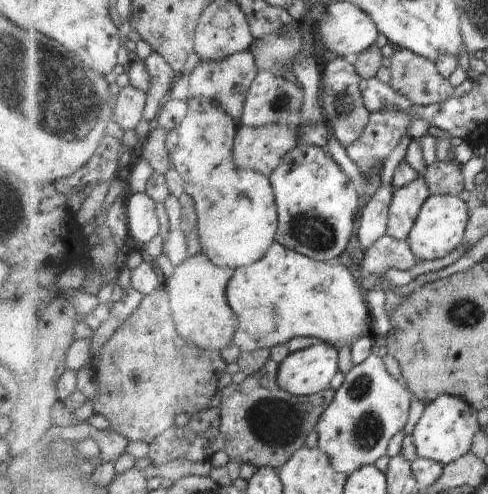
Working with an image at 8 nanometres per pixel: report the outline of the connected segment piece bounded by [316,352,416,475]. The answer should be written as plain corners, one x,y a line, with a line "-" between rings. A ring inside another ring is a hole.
374,352
366,362
354,366
345,375
345,381
337,390
335,402
320,419
316,428
320,450
331,456
337,471
347,475
354,475
367,465
375,465
382,456
388,454
392,438
406,428
415,397
409,385
404,386
396,380
388,372
386,362

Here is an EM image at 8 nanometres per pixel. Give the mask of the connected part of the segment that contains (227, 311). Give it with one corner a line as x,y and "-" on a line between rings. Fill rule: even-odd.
206,253
188,257
169,280
165,280
171,292
171,307
175,321
184,338
209,351
221,351
233,346
239,329
239,316
227,297
228,285
236,269
217,265

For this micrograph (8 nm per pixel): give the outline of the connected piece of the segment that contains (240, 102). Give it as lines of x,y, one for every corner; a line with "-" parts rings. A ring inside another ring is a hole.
250,51
236,53
226,60
212,63
201,62
190,74
190,96
194,96
205,103
214,101
219,106
224,107
227,113
235,117
238,124
241,124
248,91
251,90
259,72
255,56

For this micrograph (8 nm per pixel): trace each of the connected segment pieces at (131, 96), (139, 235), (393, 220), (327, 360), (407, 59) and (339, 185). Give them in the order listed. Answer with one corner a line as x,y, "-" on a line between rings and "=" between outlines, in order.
134,85
121,89
116,97
116,116
119,126
123,130
134,130
144,120
144,108
146,108
149,94
144,89
=
147,191
134,193
127,198
127,211
133,243
144,247
160,232
160,218
156,212
157,201
=
419,173
413,183
398,188
391,204
388,234
398,240
408,240
420,211
432,195
425,173
=
322,341
307,349
291,353
280,365
279,384
296,396
312,396
330,389
334,376
340,372
340,352
336,345
=
400,49
392,56
393,80
389,83
405,97
419,105
443,103
456,96
456,87
439,71
437,63
410,49
=
302,142
273,172
271,181
275,185
277,203
279,204
280,232
277,232
278,242
286,248
297,250
313,259
327,263
338,262
340,256
348,250
348,246
354,238
354,232
357,232
356,218
360,212
361,199
361,194
358,194
352,180
348,178
348,182
346,182
346,172
342,170
342,166
330,157
327,148

